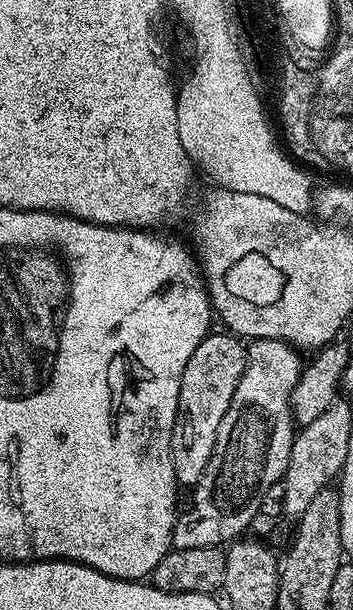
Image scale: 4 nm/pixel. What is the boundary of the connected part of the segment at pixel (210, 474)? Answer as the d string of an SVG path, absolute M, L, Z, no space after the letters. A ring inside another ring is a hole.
M255 340L249 346L249 363L235 393L234 405L243 406L230 420L224 422L217 436L211 463L199 485L194 487L195 503L188 514L180 513L175 519L175 531L171 533L174 549L222 546L236 541L254 518L260 517L262 497L271 485L281 481L287 471L290 445L279 442L275 434L267 438L263 426L247 426L250 414L268 414L275 418L288 409L291 390L299 382L300 355L292 347L274 340ZM235 418L235 419L234 419ZM268 446L268 450L267 450ZM243 530L243 531L242 531Z

